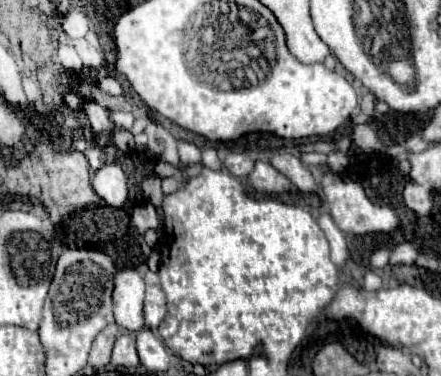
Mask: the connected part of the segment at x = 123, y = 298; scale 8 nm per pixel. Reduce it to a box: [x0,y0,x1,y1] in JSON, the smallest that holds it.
[113,269,145,331]

